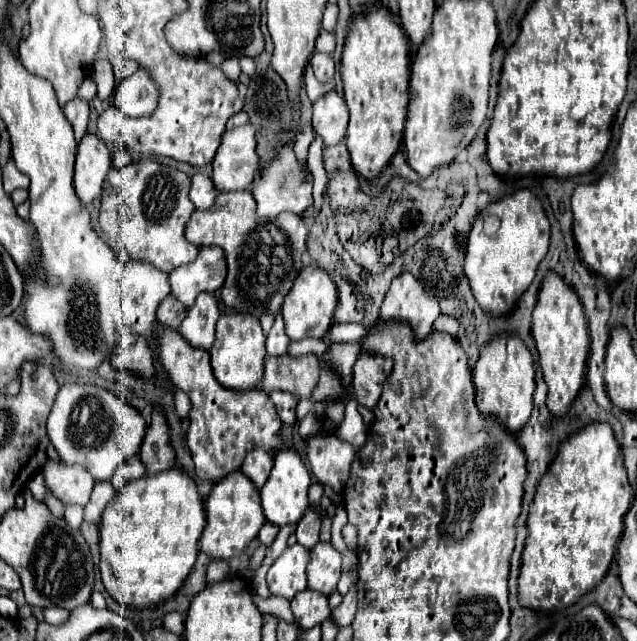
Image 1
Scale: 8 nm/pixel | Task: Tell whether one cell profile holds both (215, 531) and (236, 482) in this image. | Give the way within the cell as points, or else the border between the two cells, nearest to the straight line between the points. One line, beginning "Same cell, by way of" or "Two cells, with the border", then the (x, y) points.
Same cell, by way of (222, 529), (236, 522)

